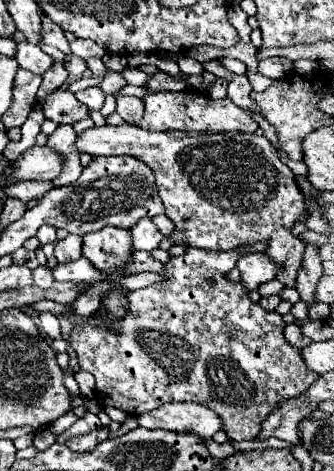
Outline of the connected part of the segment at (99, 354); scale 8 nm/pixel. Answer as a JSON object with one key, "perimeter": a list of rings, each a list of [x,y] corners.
{"perimeter":[[[188,247],[184,255],[170,257],[164,265],[164,281],[126,295],[128,307],[120,319],[110,319],[106,313],[78,317],[72,305],[48,299],[34,303],[32,309],[36,313],[48,311],[56,317],[66,317],[72,323],[70,345],[78,355],[80,369],[86,369],[96,377],[96,397],[100,397],[104,407],[114,405],[130,415],[140,415],[172,399],[198,401],[222,417],[222,429],[228,439],[254,439],[262,421],[278,407],[278,403],[304,393],[318,375],[300,361],[300,351],[284,341],[282,317],[274,311],[264,311],[248,297],[248,291],[240,283],[226,279],[222,267],[234,267],[238,257],[238,249],[216,253]]]}

